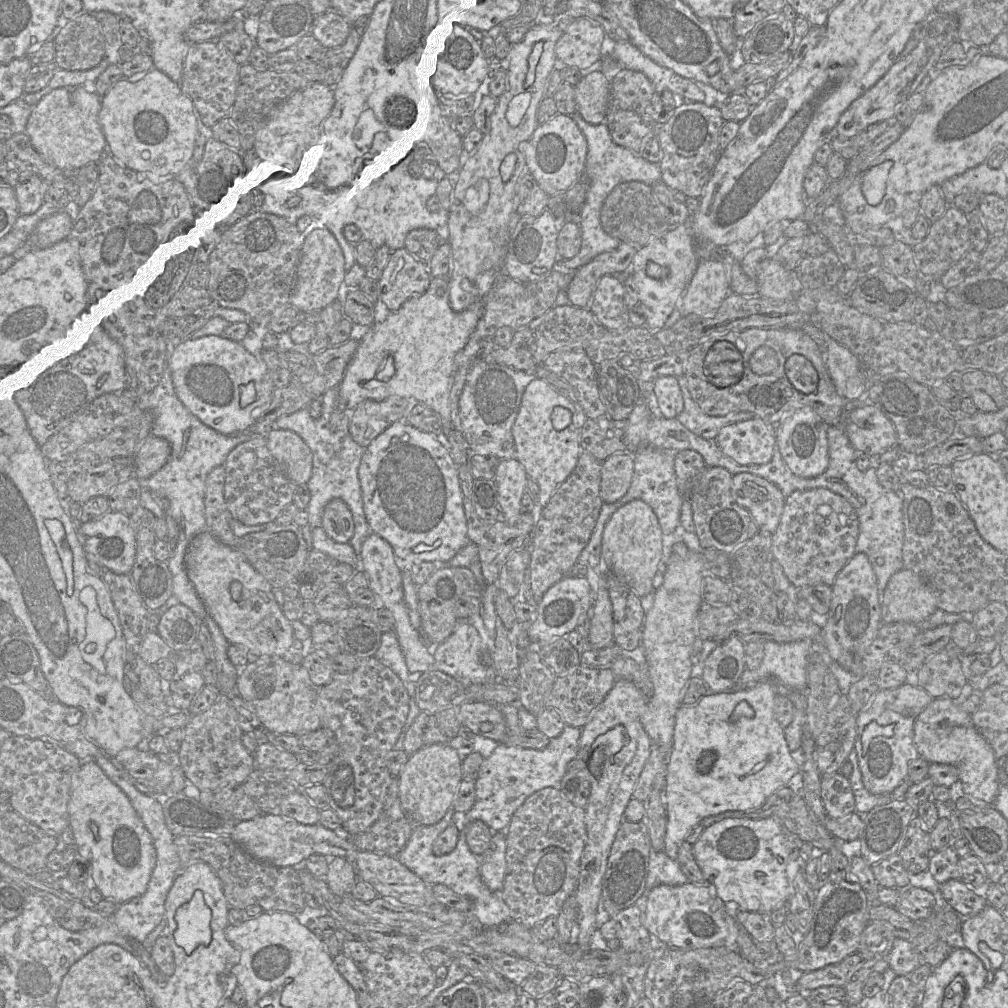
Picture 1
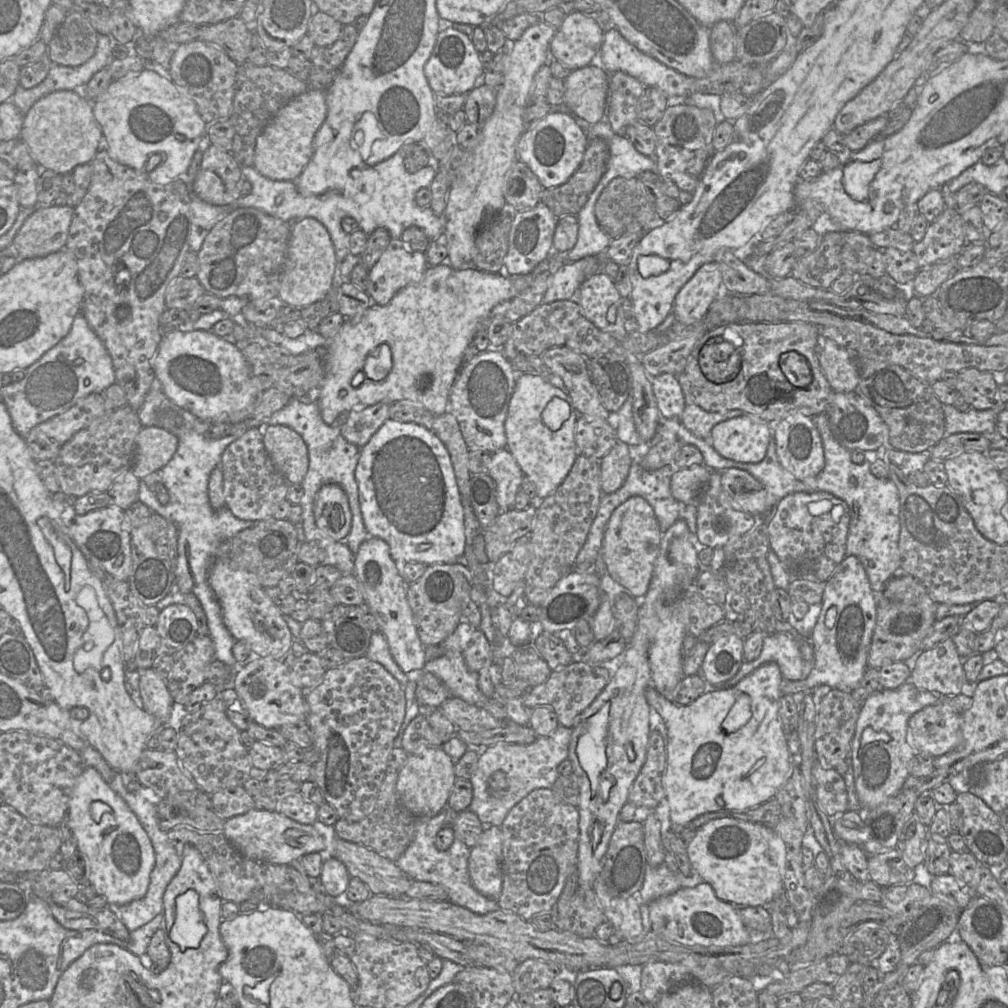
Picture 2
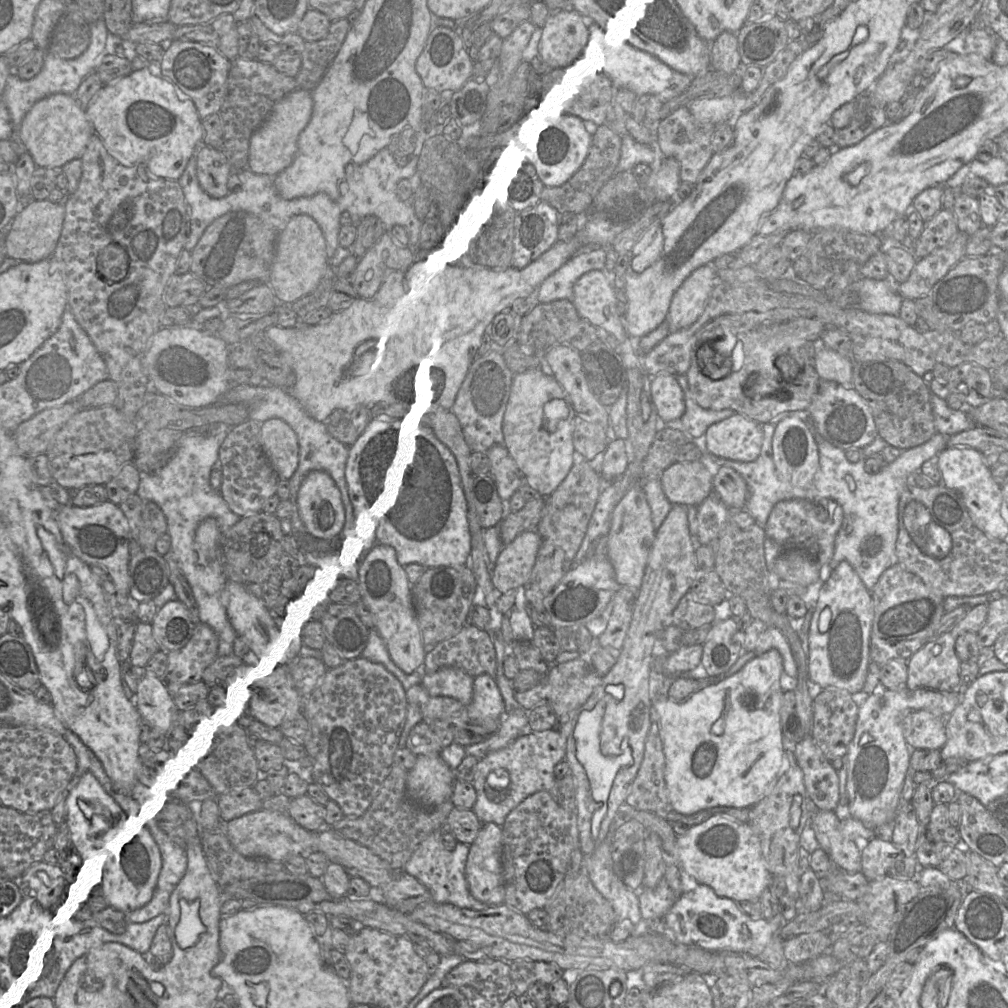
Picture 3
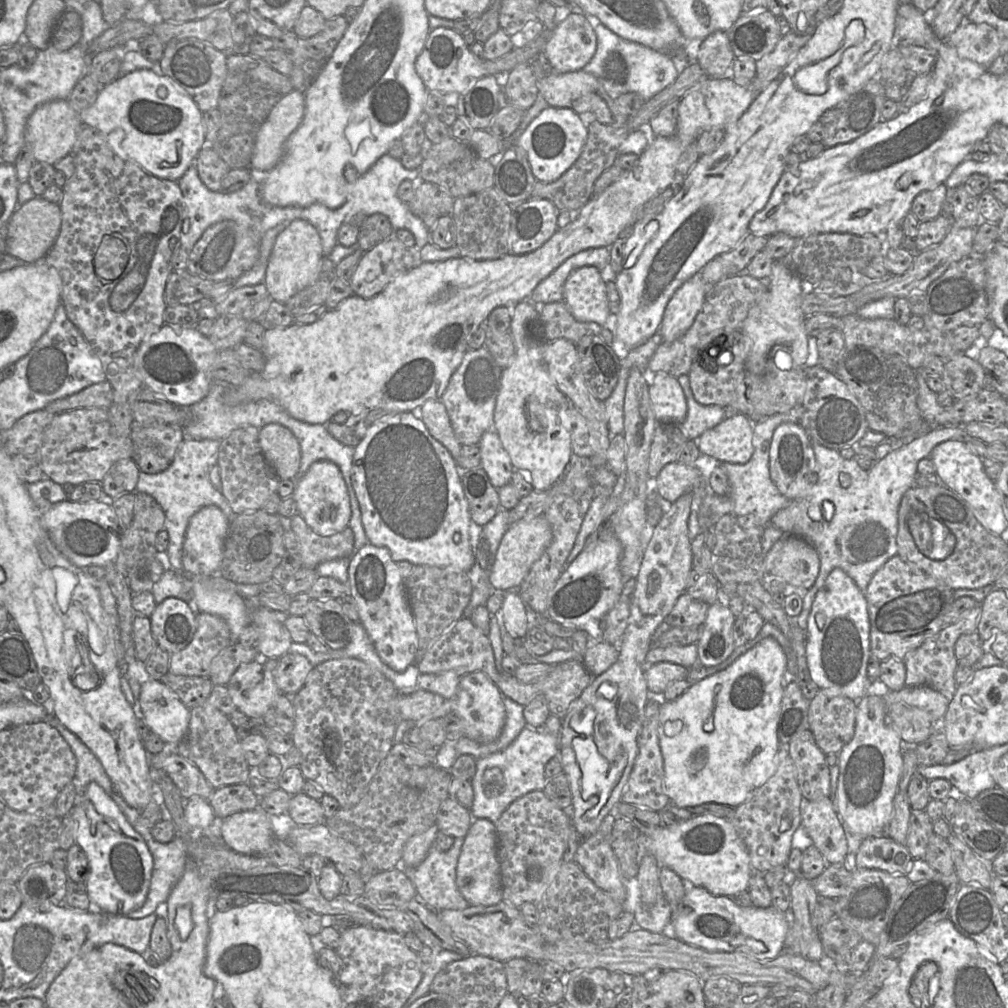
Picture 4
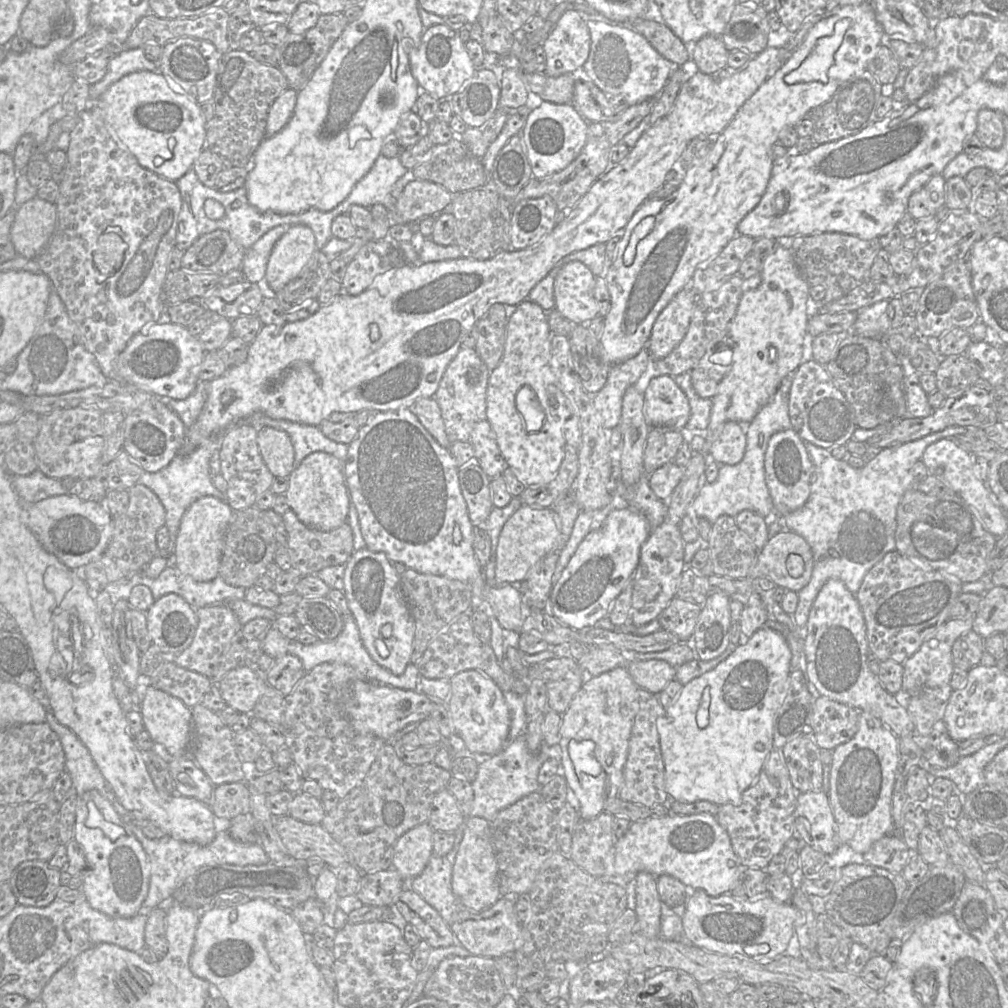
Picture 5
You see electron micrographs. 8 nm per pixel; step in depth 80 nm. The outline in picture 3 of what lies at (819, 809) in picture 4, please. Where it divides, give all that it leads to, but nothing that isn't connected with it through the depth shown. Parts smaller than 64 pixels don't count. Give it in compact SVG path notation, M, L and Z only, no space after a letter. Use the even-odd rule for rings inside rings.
M817 810L811 817L811 826L833 865L847 873L861 872L861 851L842 834L835 811Z

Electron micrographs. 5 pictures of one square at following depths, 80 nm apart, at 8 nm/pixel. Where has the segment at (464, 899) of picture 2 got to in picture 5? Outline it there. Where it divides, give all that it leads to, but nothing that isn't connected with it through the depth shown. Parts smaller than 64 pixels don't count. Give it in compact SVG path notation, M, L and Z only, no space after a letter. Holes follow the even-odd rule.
M466 820L456 829L453 848L444 856L432 853L423 872L405 880L405 888L418 893L432 906L449 926L454 913L464 907L452 890L452 871L459 850L460 843L466 828Z

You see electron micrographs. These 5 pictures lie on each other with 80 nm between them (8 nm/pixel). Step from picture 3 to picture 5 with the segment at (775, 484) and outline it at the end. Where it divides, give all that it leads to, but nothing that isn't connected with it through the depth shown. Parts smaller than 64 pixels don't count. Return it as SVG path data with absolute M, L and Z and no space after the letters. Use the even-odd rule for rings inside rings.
M793 374L782 380L771 401L745 426L746 449L743 459L736 465L719 464L717 480L713 483L706 482L698 491L691 504L691 510L698 517L713 524L722 515L735 517L743 510L751 510L765 519L775 514L765 480L764 460L771 436L792 428L788 402Z

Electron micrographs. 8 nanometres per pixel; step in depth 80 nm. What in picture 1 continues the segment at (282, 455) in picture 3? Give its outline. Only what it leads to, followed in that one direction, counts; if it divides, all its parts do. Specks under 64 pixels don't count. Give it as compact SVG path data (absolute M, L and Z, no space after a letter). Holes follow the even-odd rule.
M271 427L266 432L269 452L285 475L295 484L308 483L312 475L312 452L304 440L290 430Z

